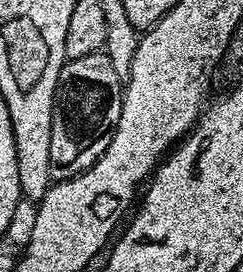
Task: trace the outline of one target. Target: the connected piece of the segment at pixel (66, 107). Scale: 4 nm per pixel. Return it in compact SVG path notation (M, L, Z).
M106 51L85 54L85 58L73 58L64 63L59 72L57 86L55 87L56 109L51 123L49 134L49 174L52 181L72 180L80 176L85 170L89 170L105 154L105 150L111 144L111 137L107 135L107 116L95 116L95 108L87 108L91 100L123 100L124 81L113 70L113 62L109 62Z

